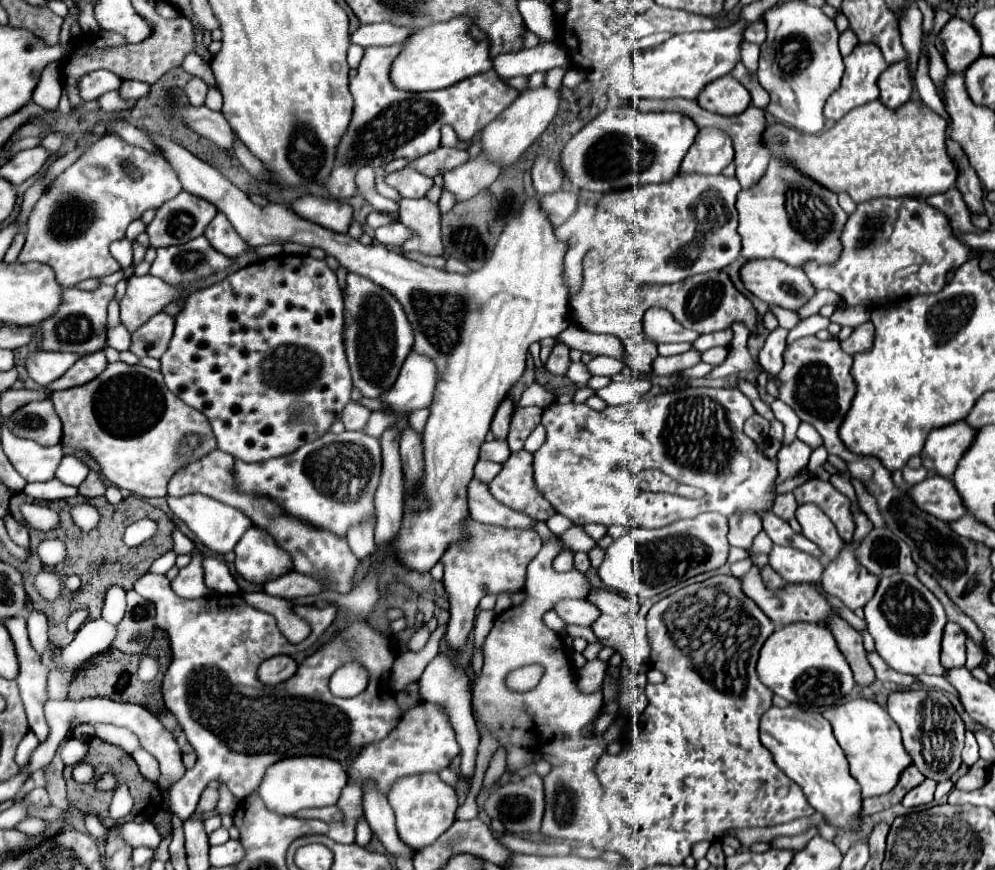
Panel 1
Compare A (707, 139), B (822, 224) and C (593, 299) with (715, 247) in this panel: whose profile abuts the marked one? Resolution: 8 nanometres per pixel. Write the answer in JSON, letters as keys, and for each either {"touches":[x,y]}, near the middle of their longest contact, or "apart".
{"A":{"touches":[699,173]},"B":{"touches":[738,221]},"C":{"touches":[671,282]}}

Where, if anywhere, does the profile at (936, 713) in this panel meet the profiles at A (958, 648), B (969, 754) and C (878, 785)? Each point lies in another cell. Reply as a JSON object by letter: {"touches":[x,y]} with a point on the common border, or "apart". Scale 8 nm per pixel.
{"A":"apart","B":{"touches":[962,747]},"C":{"touches":[900,734]}}

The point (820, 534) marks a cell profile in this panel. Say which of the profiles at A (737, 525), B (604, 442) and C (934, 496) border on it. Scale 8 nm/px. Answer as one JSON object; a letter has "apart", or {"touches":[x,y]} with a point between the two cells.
{"A":"apart","B":{"touches":[813,542]},"C":"apart"}

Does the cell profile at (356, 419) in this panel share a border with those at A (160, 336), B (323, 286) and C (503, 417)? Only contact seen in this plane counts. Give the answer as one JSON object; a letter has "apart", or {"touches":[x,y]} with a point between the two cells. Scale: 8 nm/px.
{"A":"apart","B":{"touches":[343,410]},"C":"apart"}

